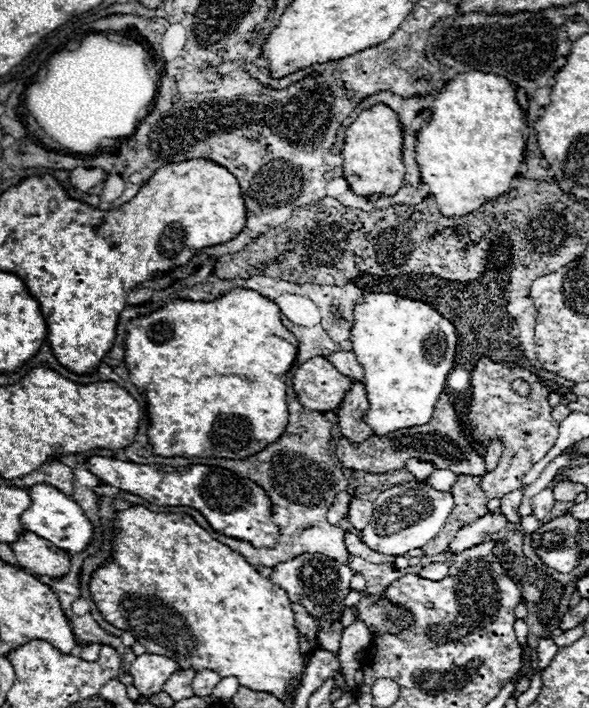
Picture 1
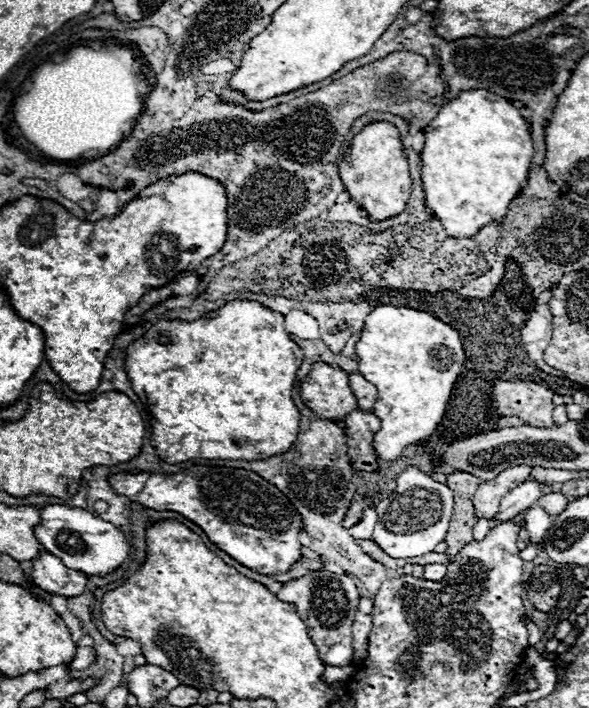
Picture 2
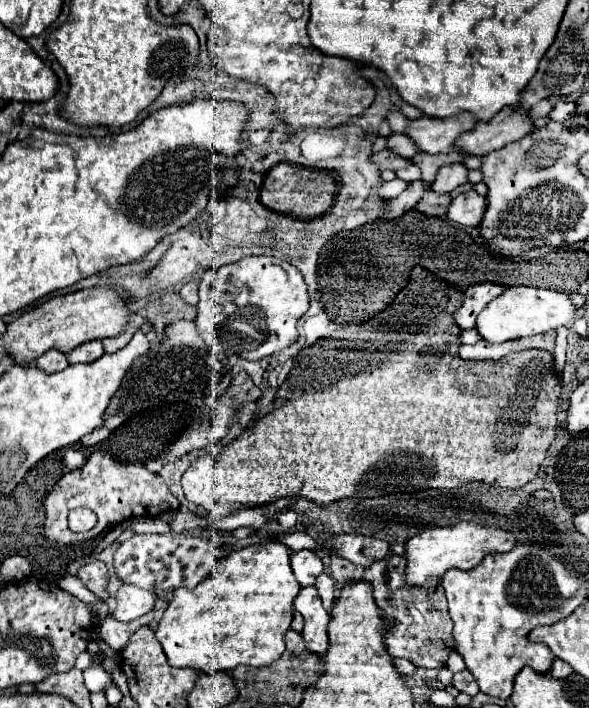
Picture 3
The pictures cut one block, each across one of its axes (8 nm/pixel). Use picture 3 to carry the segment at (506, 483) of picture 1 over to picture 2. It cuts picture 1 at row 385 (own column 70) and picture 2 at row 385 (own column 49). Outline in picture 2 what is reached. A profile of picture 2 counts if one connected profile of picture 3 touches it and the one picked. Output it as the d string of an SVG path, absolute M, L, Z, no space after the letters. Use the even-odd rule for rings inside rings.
M496 380L492 388L492 398L496 402L496 410L500 412L500 416L518 416L526 424L542 428L554 426L552 394L552 390L528 380Z

